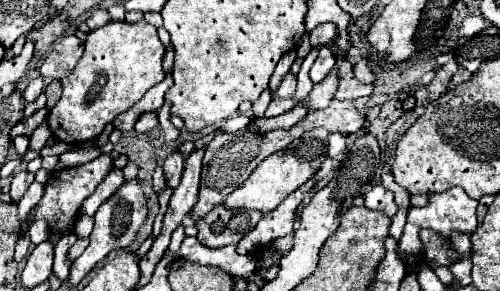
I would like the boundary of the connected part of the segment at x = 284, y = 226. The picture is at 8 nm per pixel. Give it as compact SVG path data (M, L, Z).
M311 178L303 186L299 186L293 194L289 194L273 212L265 214L253 232L245 234L245 238L237 244L239 254L249 254L257 250L257 246L265 246L265 242L273 242L273 238L285 236L293 232L293 222L297 218L297 208L303 200L303 196L315 186L315 180Z

